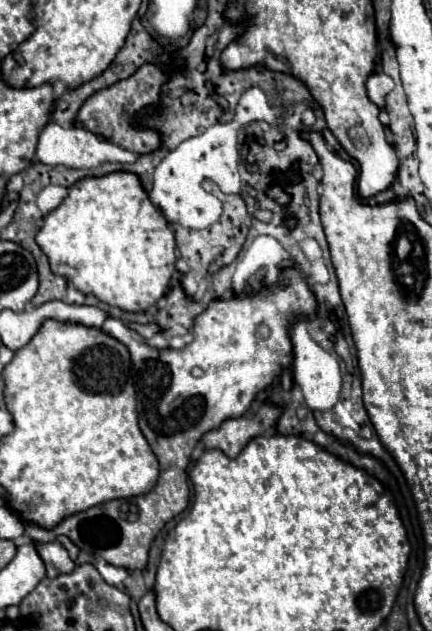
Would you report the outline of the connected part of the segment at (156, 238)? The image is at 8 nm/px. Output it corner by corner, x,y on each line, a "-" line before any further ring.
112,172
102,178
82,178
68,188
68,196
58,208
44,216
36,242
48,256
54,274
66,278
82,294
92,294
100,302
116,306
126,312
142,312
156,304
176,270
176,242
170,224
160,210
150,202
136,174

